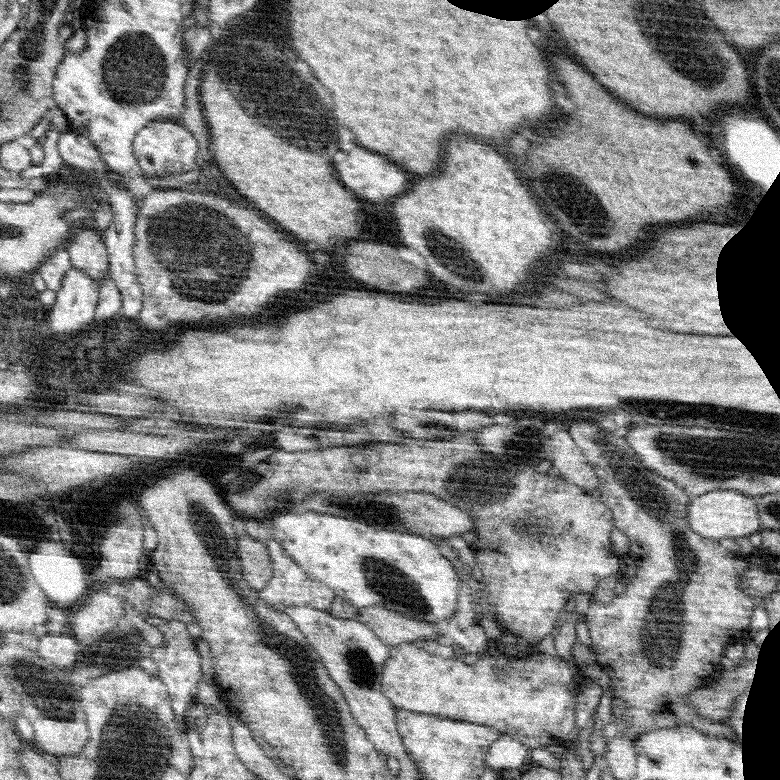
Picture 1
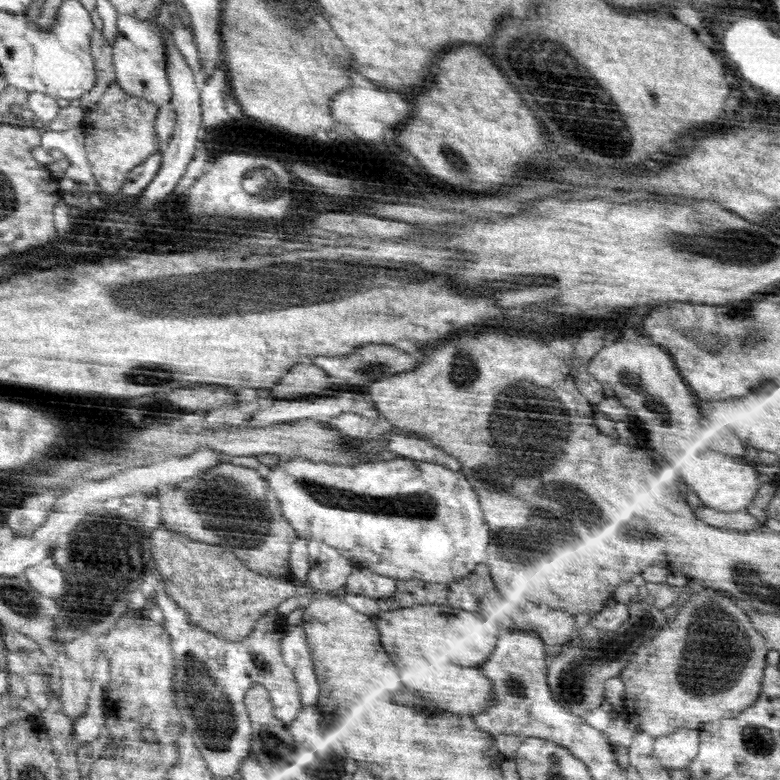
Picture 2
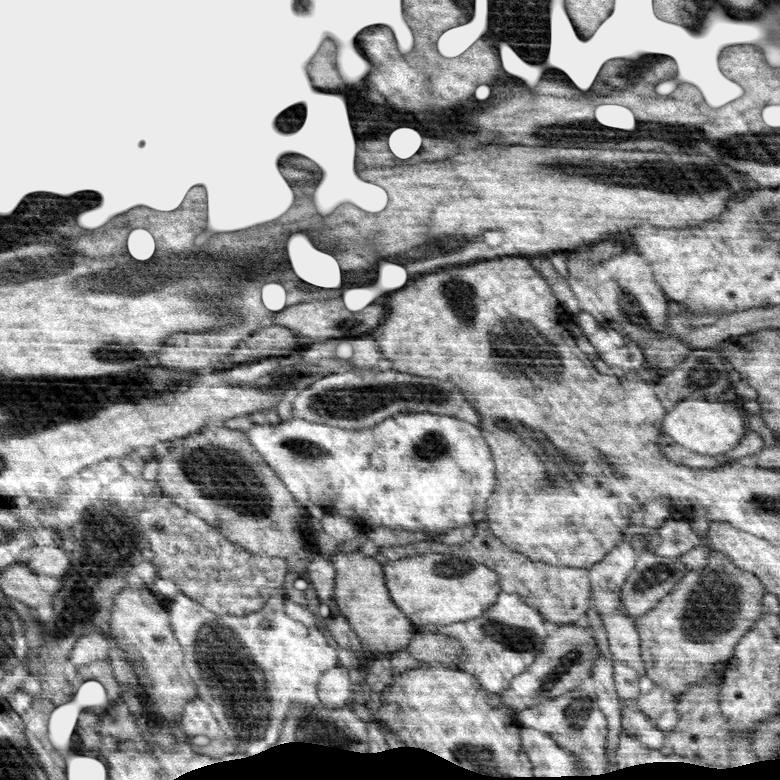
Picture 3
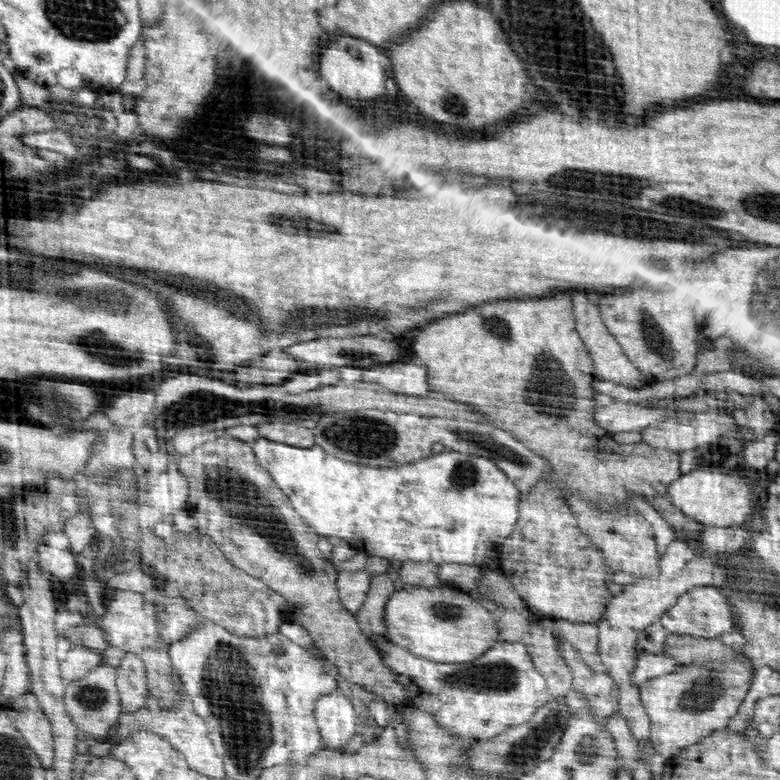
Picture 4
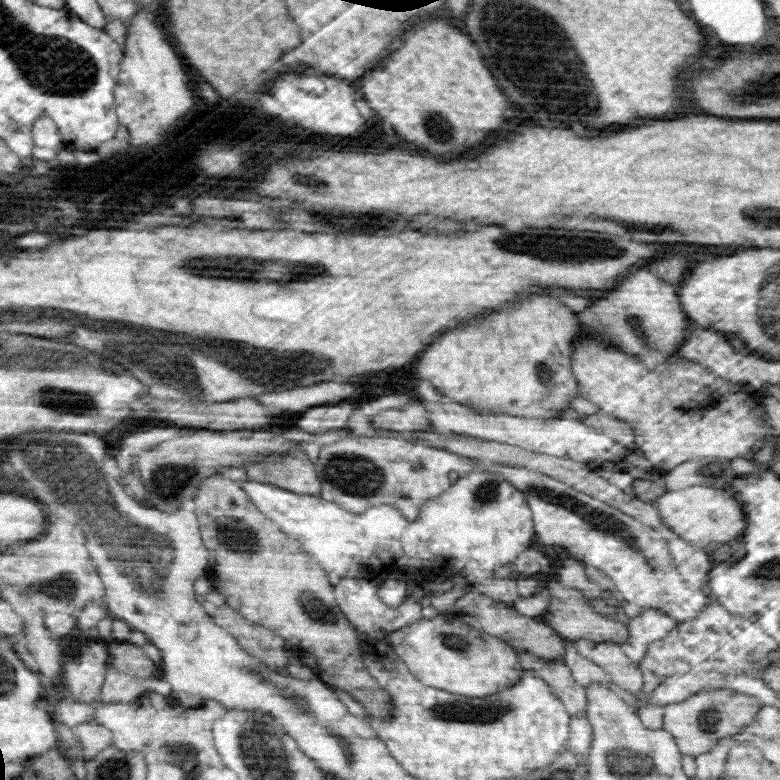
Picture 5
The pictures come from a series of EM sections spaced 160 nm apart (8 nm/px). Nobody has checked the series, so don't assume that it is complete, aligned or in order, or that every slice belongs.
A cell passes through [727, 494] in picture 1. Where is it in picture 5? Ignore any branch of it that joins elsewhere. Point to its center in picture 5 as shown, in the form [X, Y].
[704, 517]

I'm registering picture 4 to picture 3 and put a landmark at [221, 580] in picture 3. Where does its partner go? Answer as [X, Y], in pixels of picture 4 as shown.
[232, 600]

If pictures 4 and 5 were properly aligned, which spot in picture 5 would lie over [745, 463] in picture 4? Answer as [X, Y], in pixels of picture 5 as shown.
[752, 471]

